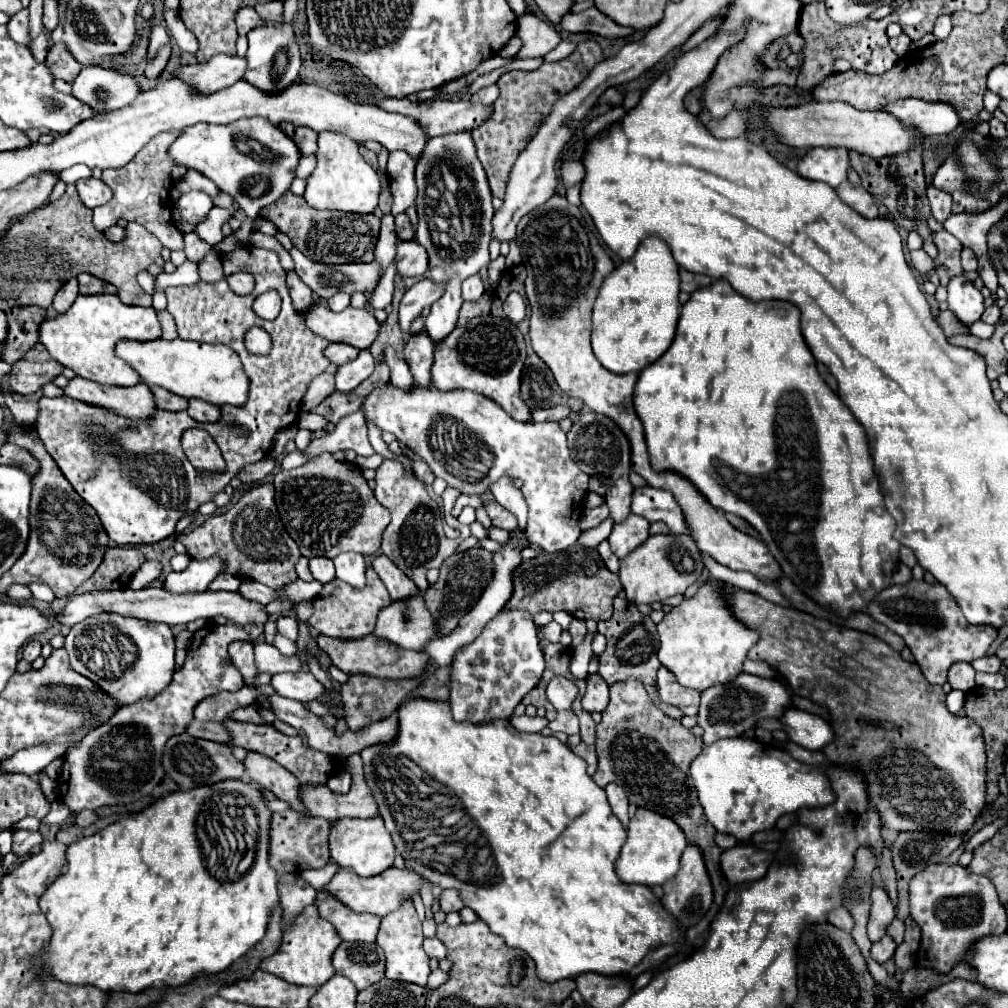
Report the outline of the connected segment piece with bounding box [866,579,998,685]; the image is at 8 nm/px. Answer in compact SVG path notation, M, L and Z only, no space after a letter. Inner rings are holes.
M910 579L904 585L892 585L878 593L866 607L876 621L898 633L910 647L916 663L930 683L944 685L948 669L958 661L974 661L984 657L998 635L992 625L972 625L962 617L960 605L942 583L926 583L924 579Z

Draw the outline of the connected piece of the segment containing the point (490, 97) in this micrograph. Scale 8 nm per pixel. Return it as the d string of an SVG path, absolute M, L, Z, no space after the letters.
M490 85L490 87L484 87L478 93L474 93L470 97L470 101L472 103L482 103L484 107L490 107L496 101L496 97L498 97L498 87L496 85Z

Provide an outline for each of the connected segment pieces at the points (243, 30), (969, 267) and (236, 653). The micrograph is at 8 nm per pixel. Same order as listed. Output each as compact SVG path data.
M242 7L236 13L236 25L238 25L238 35L246 35L250 29L258 27L260 17L252 7Z
M964 249L962 251L962 267L964 267L964 271L968 273L968 271L976 271L978 269L978 259L976 259L976 255L974 255L974 251L972 249Z
M234 641L228 647L228 653L234 661L234 665L238 667L238 671L244 677L246 685L252 685L252 679L258 675L256 667L254 667L254 651L252 651L252 643L248 641Z

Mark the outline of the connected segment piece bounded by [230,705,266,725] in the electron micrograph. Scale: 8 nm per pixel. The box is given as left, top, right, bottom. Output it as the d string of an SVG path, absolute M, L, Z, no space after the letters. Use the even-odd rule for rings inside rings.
M252 705L242 707L242 709L236 709L230 717L236 719L236 721L250 721L250 723L256 723L256 725L266 725L266 723L262 721L262 717L256 713L256 709L254 709Z

